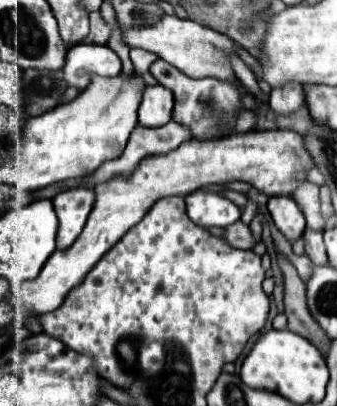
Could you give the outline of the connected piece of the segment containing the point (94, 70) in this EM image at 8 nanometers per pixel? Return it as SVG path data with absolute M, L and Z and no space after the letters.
M78 44L66 54L66 64L62 68L64 82L78 90L86 88L92 76L114 78L122 70L120 58L114 50L100 44Z

